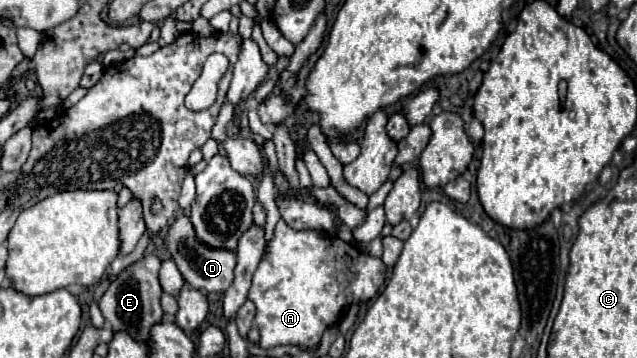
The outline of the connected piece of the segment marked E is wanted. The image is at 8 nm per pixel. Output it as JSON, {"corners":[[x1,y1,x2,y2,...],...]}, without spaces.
{"corners":[[144,254,140,262,134,262,132,266,124,268,120,276,104,292,104,296,100,298,100,310,106,322,114,328,114,332,126,330,130,336,148,342,150,326,160,322,160,318,164,316,164,310,160,306,162,288,158,284,158,270,160,270,160,260,154,254]]}

